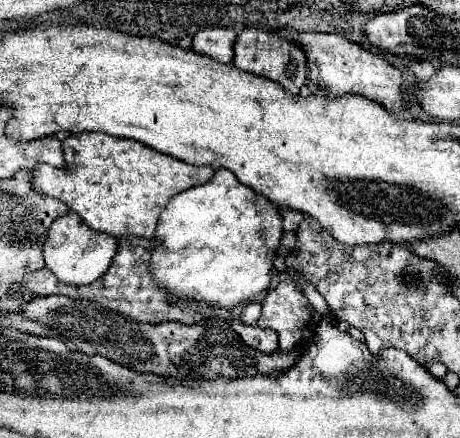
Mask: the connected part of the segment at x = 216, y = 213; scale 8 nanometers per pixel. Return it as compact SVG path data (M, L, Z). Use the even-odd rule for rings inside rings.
M216 169L208 183L178 193L160 213L150 257L150 275L158 287L166 289L178 299L192 299L198 303L202 301L208 307L218 309L234 309L236 305L242 305L268 289L274 269L274 251L282 233L282 219L278 209L264 195L242 185L232 171Z

